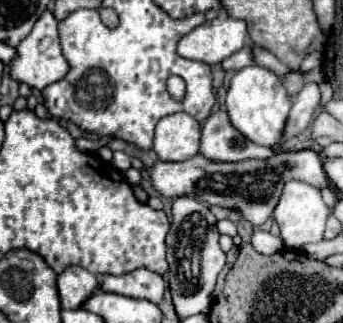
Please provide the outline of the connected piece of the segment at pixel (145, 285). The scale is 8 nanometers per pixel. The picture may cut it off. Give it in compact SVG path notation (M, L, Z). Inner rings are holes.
M138 268L124 276L106 276L100 284L104 292L114 292L130 298L144 298L150 302L160 302L164 298L164 278L148 268Z

